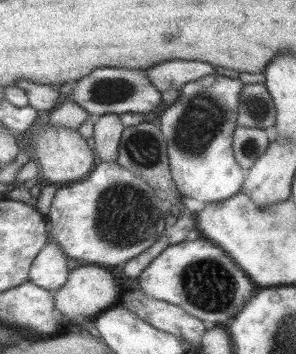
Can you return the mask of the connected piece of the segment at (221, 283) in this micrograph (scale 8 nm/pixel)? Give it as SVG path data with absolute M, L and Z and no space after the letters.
M206 238L167 246L138 278L148 296L179 306L207 325L228 322L253 297L254 282L227 252Z

